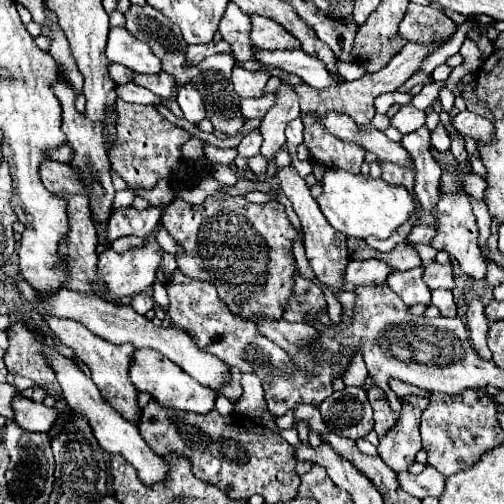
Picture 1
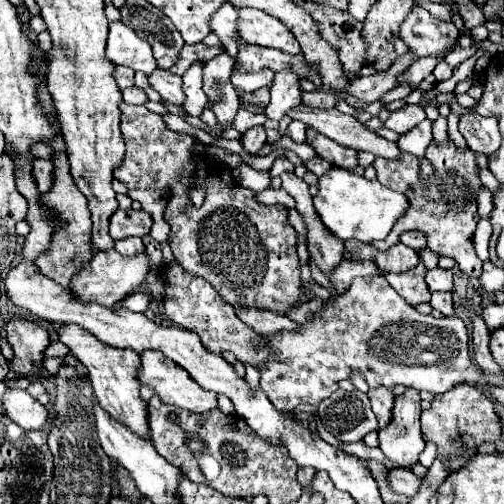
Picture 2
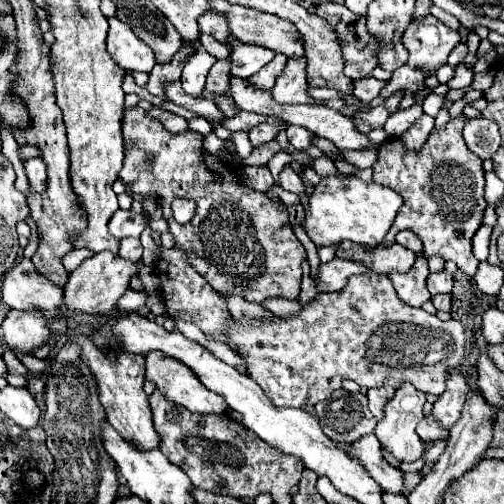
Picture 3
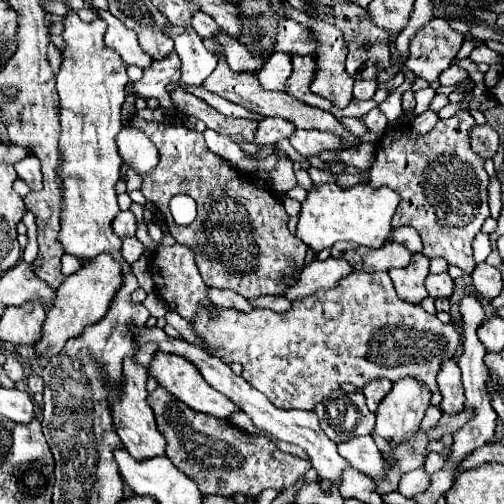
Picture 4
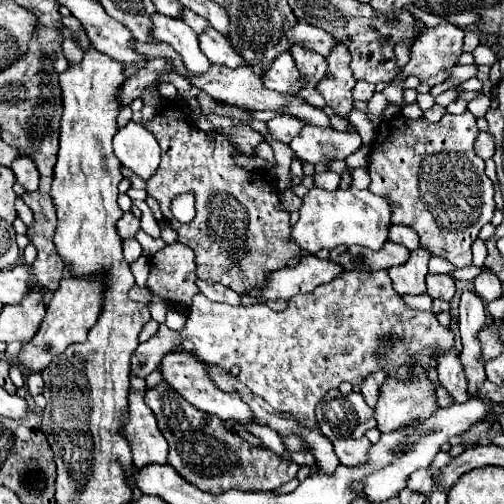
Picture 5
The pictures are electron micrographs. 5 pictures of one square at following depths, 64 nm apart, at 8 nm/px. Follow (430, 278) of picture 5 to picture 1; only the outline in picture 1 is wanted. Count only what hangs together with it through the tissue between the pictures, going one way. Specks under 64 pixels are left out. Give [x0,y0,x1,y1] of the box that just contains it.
[424,264,454,290]

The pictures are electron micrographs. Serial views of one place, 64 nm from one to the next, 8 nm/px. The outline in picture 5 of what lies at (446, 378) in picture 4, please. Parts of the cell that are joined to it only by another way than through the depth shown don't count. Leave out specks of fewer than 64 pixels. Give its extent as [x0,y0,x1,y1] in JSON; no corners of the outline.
[438,348,466,402]

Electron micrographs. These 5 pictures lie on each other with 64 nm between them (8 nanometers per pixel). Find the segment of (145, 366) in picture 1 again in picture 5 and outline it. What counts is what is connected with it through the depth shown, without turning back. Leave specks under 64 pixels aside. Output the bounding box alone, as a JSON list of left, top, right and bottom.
[162,352,254,424]

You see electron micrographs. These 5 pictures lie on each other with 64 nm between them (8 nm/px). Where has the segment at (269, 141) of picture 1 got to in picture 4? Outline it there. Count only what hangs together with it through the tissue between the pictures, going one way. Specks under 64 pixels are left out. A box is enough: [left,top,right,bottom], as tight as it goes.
[286,54,332,110]

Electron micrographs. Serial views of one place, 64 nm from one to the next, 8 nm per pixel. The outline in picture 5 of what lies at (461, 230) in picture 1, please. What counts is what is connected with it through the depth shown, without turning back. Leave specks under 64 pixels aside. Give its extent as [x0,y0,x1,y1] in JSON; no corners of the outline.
[368,112,494,268]

